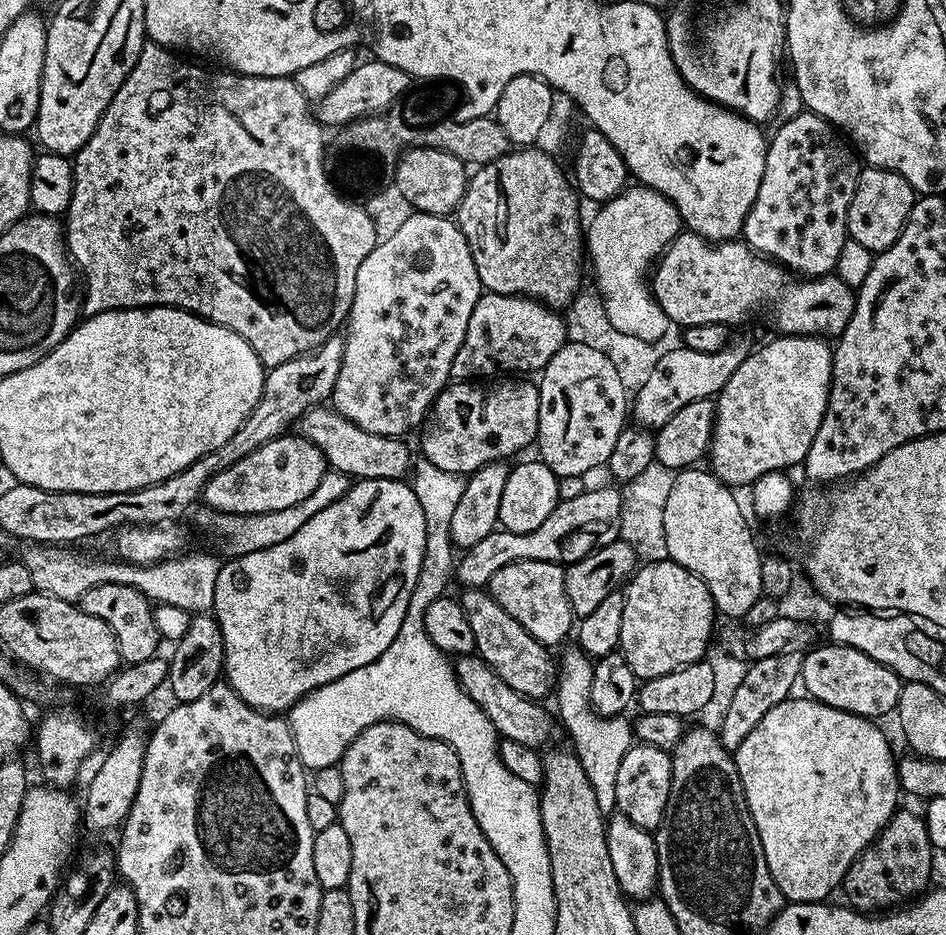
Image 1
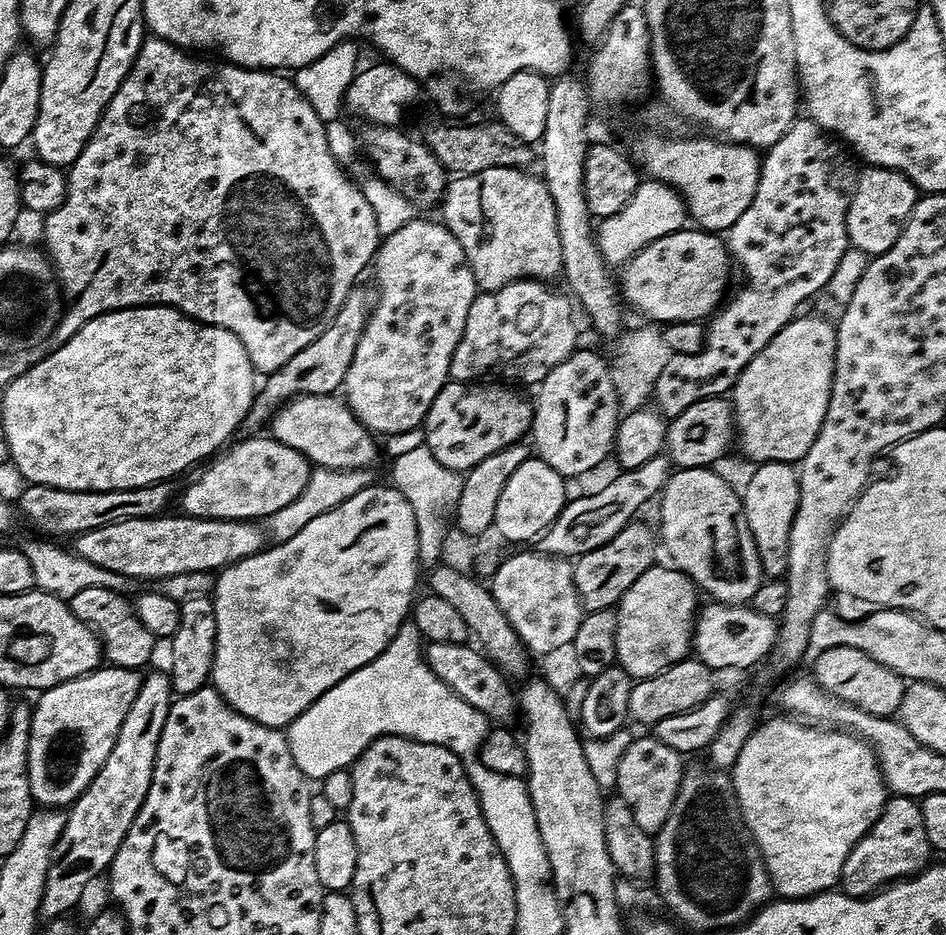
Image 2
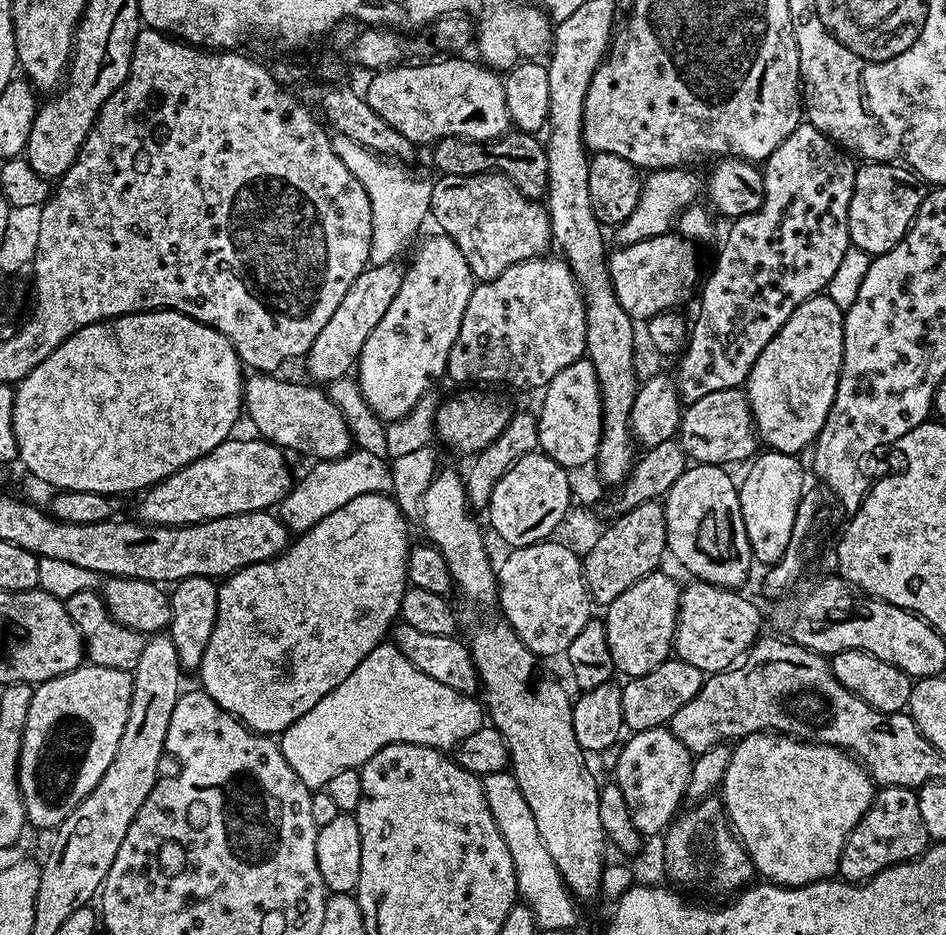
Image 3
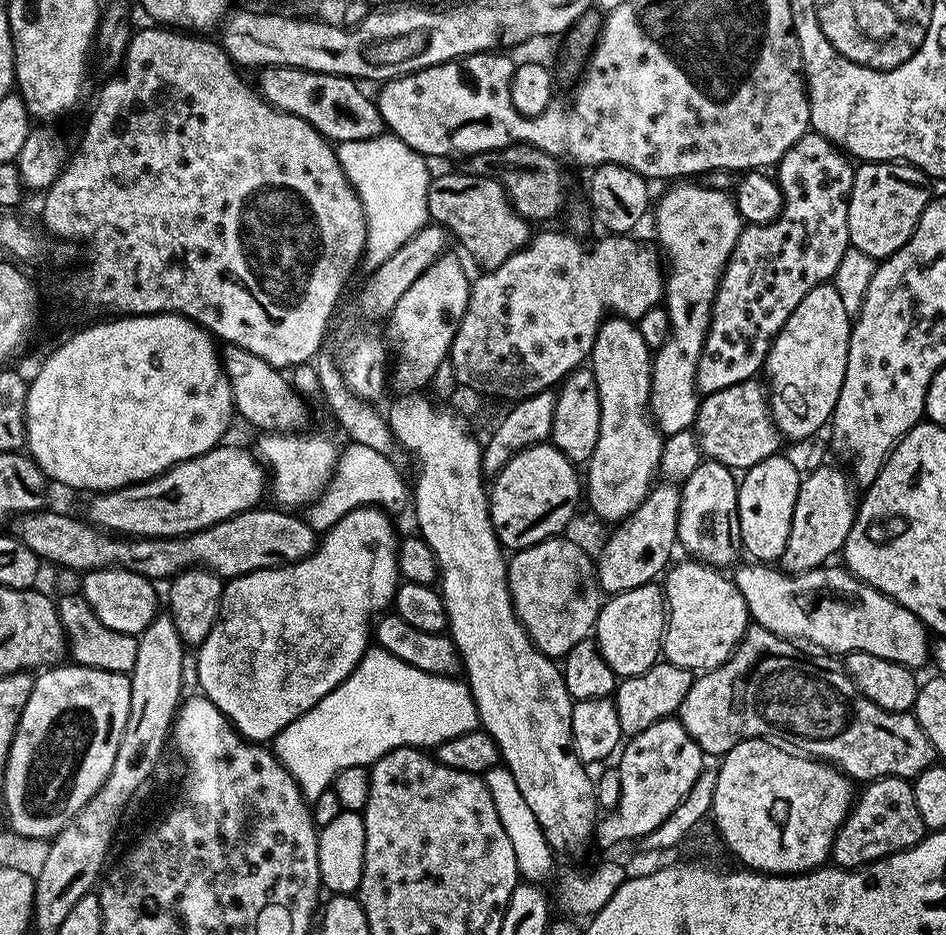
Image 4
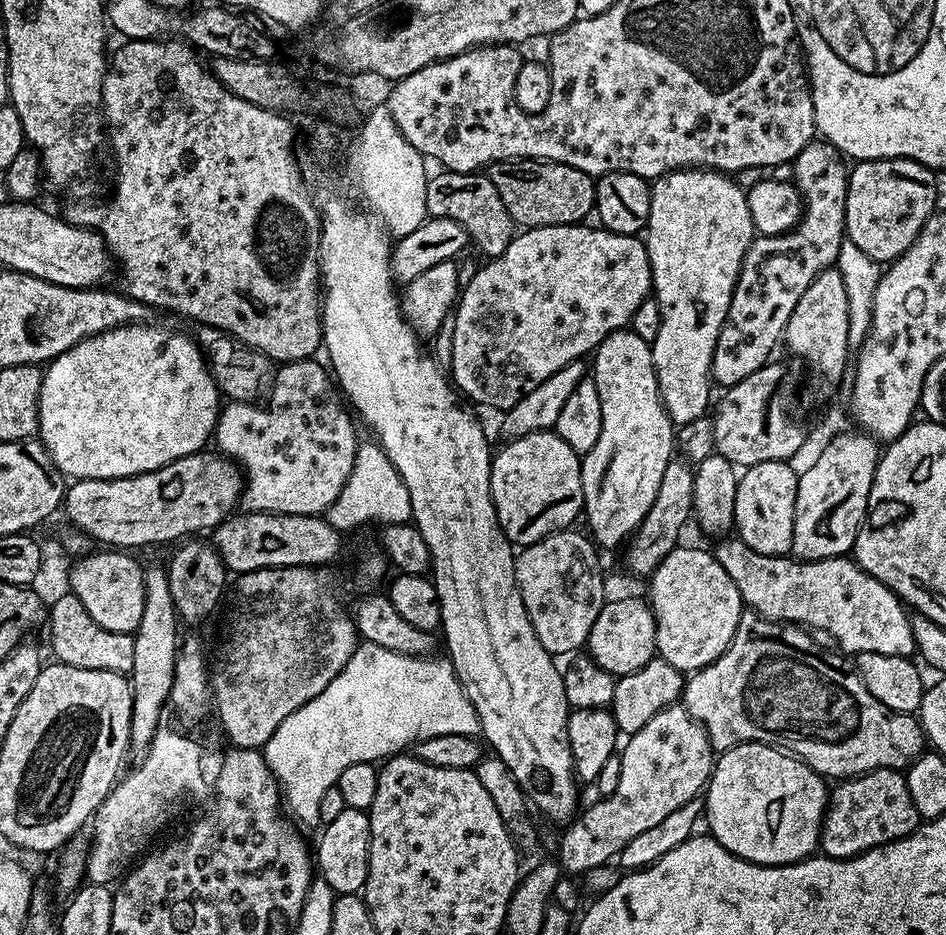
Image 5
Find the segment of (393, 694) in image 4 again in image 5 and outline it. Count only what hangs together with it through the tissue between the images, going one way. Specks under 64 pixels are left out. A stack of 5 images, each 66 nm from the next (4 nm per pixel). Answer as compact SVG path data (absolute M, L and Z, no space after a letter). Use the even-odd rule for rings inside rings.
M371 646L369 653L372 657L364 660L368 656L367 651L369 652L367 647L357 647L353 656L348 659L348 667L343 668L339 676L332 679L330 692L318 694L316 699L294 710L290 718L280 723L278 730L262 749L264 761L276 777L286 797L286 804L288 800L289 810L304 824L315 825L319 821L322 794L325 788L331 788L334 782L339 781L340 772L346 770L348 764L362 764L369 759L360 740L368 744L372 736L376 740L383 736L388 740L396 740L401 736L404 740L419 742L427 740L429 736L442 736L446 732L472 734L477 731L476 711L461 689L460 680L453 673L451 660L411 660L413 657L409 653L385 650L382 646ZM339 704L340 724L332 720L332 708Z

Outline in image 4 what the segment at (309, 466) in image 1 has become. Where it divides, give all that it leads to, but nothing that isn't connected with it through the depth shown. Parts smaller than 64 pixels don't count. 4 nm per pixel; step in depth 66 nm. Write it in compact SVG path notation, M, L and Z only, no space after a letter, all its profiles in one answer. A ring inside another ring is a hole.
M229 442L209 450L206 454L183 460L181 464L173 464L167 472L162 472L151 480L141 484L129 484L126 488L116 488L112 492L101 492L88 508L87 519L96 527L113 534L133 538L171 538L174 536L190 536L193 532L201 532L211 524L220 520L229 520L240 512L257 507L266 492L266 468L251 451L235 448Z

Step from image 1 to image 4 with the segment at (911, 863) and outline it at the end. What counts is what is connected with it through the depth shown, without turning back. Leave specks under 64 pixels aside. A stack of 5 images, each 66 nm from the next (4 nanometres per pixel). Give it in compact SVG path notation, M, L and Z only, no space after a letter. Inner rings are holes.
M883 776L880 780L865 783L861 788L864 789L861 792L859 789L847 816L832 837L831 859L839 867L849 870L912 848L926 835L922 814L918 814L918 802L914 802L912 780L904 780L900 776Z

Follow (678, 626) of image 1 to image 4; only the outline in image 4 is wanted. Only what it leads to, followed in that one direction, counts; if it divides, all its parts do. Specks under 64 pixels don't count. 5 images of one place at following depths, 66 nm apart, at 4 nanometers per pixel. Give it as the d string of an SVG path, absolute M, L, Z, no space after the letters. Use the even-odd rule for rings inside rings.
M659 583L609 595L601 603L594 629L594 639L602 658L606 658L606 666L610 666L618 678L650 670L662 656L665 619L664 594Z

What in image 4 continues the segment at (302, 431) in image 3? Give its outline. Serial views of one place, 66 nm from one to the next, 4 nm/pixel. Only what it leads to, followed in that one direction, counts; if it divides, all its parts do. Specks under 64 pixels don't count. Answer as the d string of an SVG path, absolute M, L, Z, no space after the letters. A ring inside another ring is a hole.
M233 344L222 352L224 372L230 382L232 406L237 417L249 420L268 434L284 434L304 416L305 397L292 386L291 379L281 369L271 368L262 358L250 354Z

